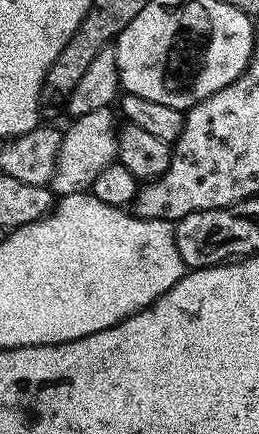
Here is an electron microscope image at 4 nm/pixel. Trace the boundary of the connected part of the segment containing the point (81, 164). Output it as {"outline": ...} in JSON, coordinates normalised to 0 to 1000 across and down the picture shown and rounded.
{"outline":[[[429,249],[359,253],[359,263],[313,263],[286,270],[270,279],[274,288],[251,295],[220,382],[189,426],[216,454],[239,456],[266,447],[297,447],[301,442],[347,438],[375,410],[375,401],[390,401],[390,392],[417,387],[425,378],[448,376],[459,357],[459,295],[452,293],[452,283],[444,286],[440,265],[448,267],[448,260]]]}

